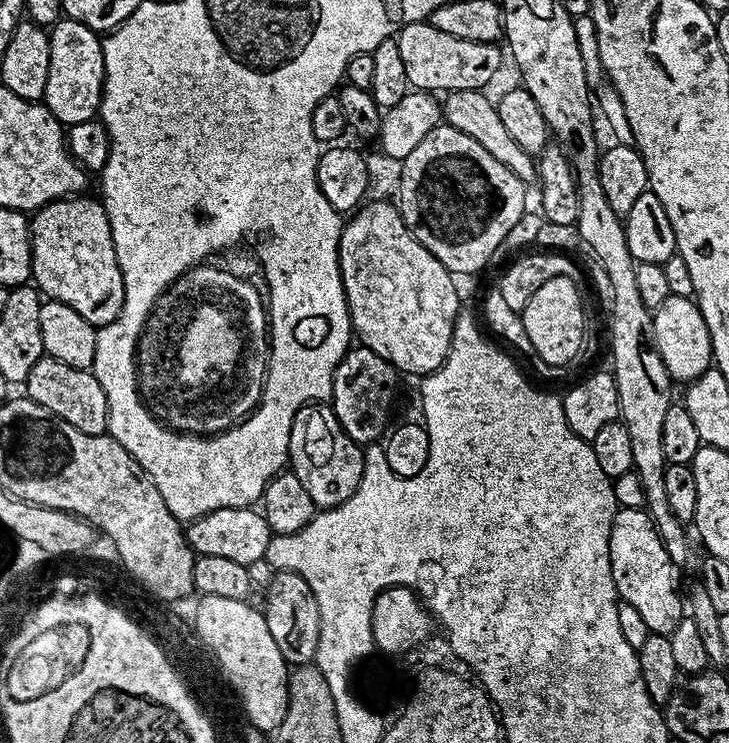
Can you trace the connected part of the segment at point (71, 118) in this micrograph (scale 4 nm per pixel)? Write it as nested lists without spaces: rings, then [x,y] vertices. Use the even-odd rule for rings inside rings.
[[[61,18],[51,25],[50,74],[42,103],[61,125],[71,126],[97,119],[100,99],[104,97],[104,45],[101,37],[82,22]]]

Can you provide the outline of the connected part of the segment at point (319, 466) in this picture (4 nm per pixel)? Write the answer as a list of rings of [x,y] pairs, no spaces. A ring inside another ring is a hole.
[[[314,402],[296,411],[291,423],[290,468],[313,499],[317,509],[334,508],[353,496],[365,468],[364,451],[342,430],[331,405]]]

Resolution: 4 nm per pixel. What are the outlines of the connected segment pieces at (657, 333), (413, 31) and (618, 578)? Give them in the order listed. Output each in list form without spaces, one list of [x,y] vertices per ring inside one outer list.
[[[668,296],[662,306],[652,312],[652,342],[655,344],[668,375],[673,381],[691,382],[700,377],[707,368],[713,367],[712,339],[702,318],[700,305],[690,296]]]
[[[415,20],[413,24],[404,24],[395,39],[398,42],[398,51],[402,53],[402,63],[406,69],[409,85],[422,92],[433,94],[447,94],[462,90],[479,92],[487,89],[487,84],[495,78],[496,71],[500,68],[501,45],[499,43],[487,44],[486,42],[470,42],[466,38],[453,38],[451,34],[437,30],[430,22]]]
[[[620,508],[612,518],[608,545],[610,546],[610,570],[614,578],[617,597],[630,602],[630,606],[636,607],[638,615],[645,620],[651,635],[669,636],[674,626],[678,626],[678,622],[686,618],[686,600],[682,595],[682,588],[680,592],[681,569],[670,558],[652,517],[644,508]]]

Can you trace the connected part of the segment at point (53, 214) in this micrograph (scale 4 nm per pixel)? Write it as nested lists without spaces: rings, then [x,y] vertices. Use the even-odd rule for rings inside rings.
[[[77,194],[51,200],[31,217],[30,239],[31,279],[47,299],[78,310],[95,329],[105,328],[118,318],[124,305],[122,270],[114,250],[108,215],[99,199],[91,200],[88,194]]]

